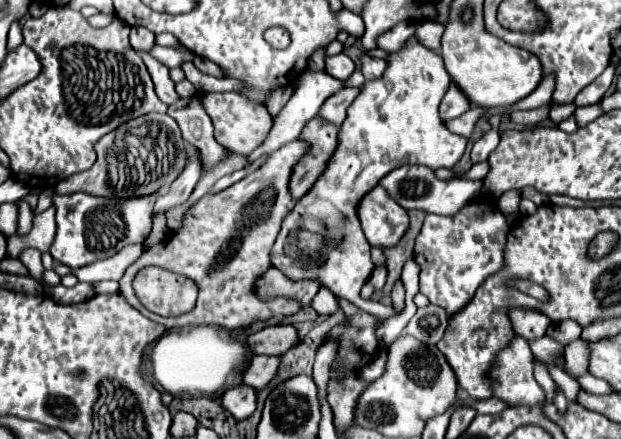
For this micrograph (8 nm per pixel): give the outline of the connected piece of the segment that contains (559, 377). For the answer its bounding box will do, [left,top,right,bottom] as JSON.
[548,365,580,401]

